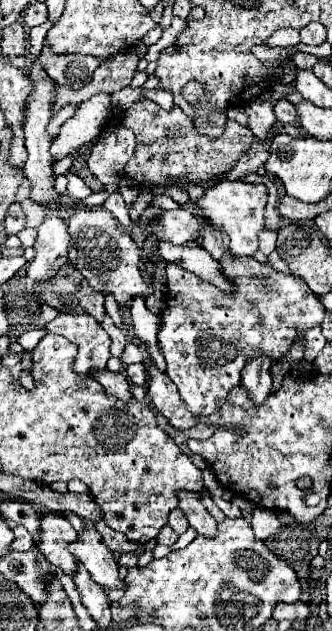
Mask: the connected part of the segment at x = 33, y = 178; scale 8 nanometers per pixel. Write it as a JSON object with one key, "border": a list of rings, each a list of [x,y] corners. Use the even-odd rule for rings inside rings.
{"border":[[[38,59],[34,61],[32,69],[30,69],[30,79],[32,79],[32,93],[28,99],[28,107],[26,107],[26,123],[24,123],[24,133],[26,133],[26,151],[28,151],[28,159],[24,165],[24,173],[28,177],[28,181],[32,183],[32,193],[30,199],[34,203],[54,203],[58,193],[54,191],[54,177],[52,177],[52,155],[50,155],[50,137],[46,133],[46,125],[52,119],[52,111],[50,111],[50,103],[52,103],[52,91],[56,89],[56,85],[48,79],[46,71],[42,71]]]}

